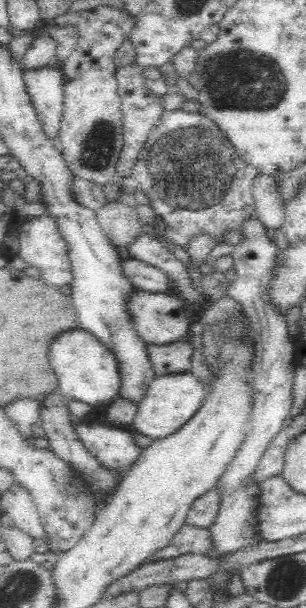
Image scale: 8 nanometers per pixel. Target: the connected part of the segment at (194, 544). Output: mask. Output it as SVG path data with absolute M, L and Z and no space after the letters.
M185 524L173 536L171 543L150 555L141 565L161 559L169 559L185 553L197 553L209 556L213 551L213 538L209 528Z

